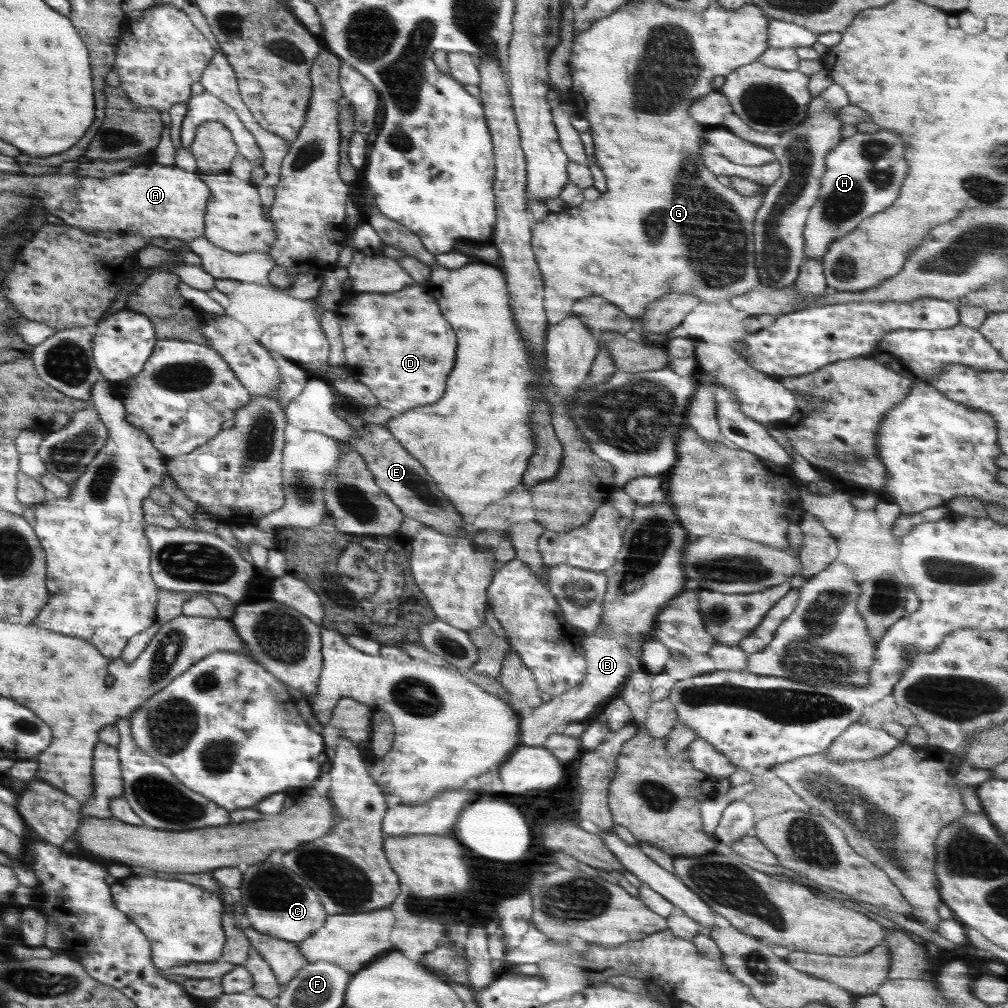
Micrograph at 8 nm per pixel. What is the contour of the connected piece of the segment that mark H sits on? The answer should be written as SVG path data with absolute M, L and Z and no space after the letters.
M881 130L874 134L855 134L842 139L832 151L826 155L826 171L820 179L820 191L817 202L810 207L808 219L804 225L805 254L807 260L822 260L828 252L830 244L848 232L852 232L864 218L876 214L890 206L897 200L904 176L908 174L908 164L904 160L904 142L898 142L898 138L890 130Z

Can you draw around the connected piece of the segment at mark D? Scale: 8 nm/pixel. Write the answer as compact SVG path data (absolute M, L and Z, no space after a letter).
M431 281L414 282L412 286L394 293L355 292L347 289L334 310L340 321L346 371L371 390L378 406L397 416L434 404L443 398L446 382L454 368L458 339L452 325L442 316L432 290Z

